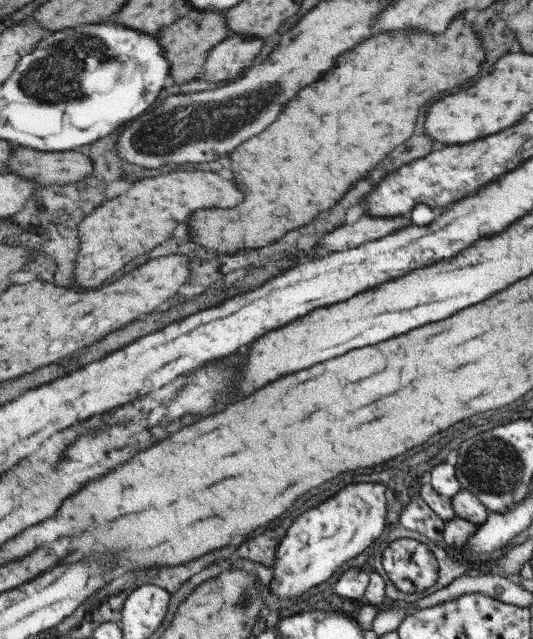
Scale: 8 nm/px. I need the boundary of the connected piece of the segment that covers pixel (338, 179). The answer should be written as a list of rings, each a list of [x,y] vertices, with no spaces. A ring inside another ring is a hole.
[[[461,16],[449,22],[447,32],[443,30],[435,36],[427,32],[409,34],[383,31],[359,42],[343,54],[343,62],[337,56],[335,66],[321,74],[321,80],[301,88],[297,96],[285,104],[271,126],[267,126],[261,134],[251,136],[231,152],[231,178],[237,184],[237,190],[241,190],[243,202],[229,210],[195,210],[191,218],[187,218],[191,240],[215,254],[231,254],[239,248],[267,246],[269,242],[281,238],[287,230],[307,224],[317,216],[317,212],[331,208],[333,202],[347,192],[349,184],[361,180],[385,158],[387,152],[393,150],[393,146],[399,146],[411,136],[417,120],[417,108],[441,92],[457,88],[467,78],[475,76],[483,56],[485,54],[471,26],[461,26]]]

